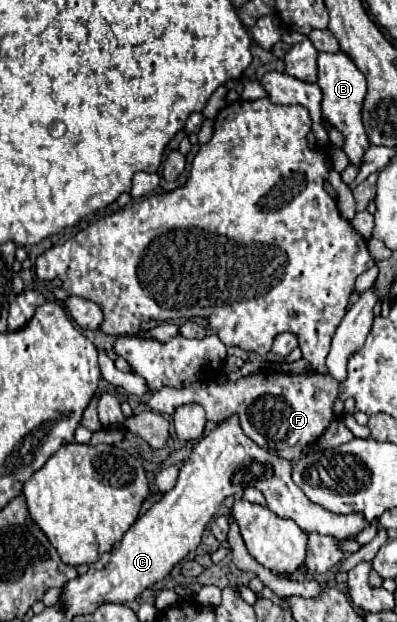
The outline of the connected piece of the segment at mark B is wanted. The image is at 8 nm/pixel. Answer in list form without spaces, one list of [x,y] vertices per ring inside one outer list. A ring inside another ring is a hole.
[[[320,53],[318,55],[318,85],[322,89],[322,117],[332,123],[344,135],[344,153],[348,155],[350,165],[362,167],[364,151],[370,147],[362,125],[362,101],[366,97],[366,79],[352,63],[352,59],[344,53]]]

